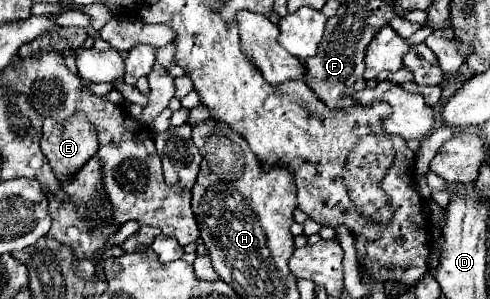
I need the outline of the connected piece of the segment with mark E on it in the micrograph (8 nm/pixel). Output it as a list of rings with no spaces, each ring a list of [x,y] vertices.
[[[50,118],[44,122],[42,152],[60,182],[68,184],[96,150],[98,140],[94,138],[94,128],[84,118],[70,118],[66,126],[58,126]]]

